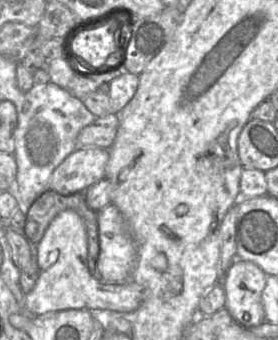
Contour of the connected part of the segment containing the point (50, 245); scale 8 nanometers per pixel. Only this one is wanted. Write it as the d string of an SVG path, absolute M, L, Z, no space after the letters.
M75 211L60 212L37 245L38 280L33 290L26 294L24 309L20 313L45 316L70 309L86 309L94 314L103 311L131 313L137 310L143 300L142 289L129 280L116 284L98 281L89 273L87 255L87 234L83 220Z

